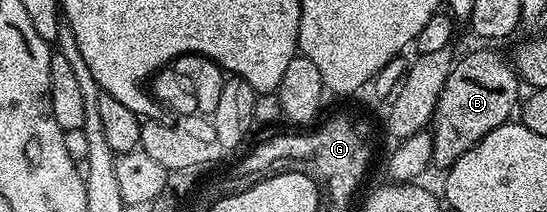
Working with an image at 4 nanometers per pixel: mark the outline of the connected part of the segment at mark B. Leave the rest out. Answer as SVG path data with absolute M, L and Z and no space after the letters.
M472 52L469 56L461 55L438 98L435 117L430 125L432 164L451 166L458 158L462 158L462 154L466 154L466 150L486 138L490 130L509 123L522 96L520 88L522 84L515 67L509 61L507 64L498 53Z

